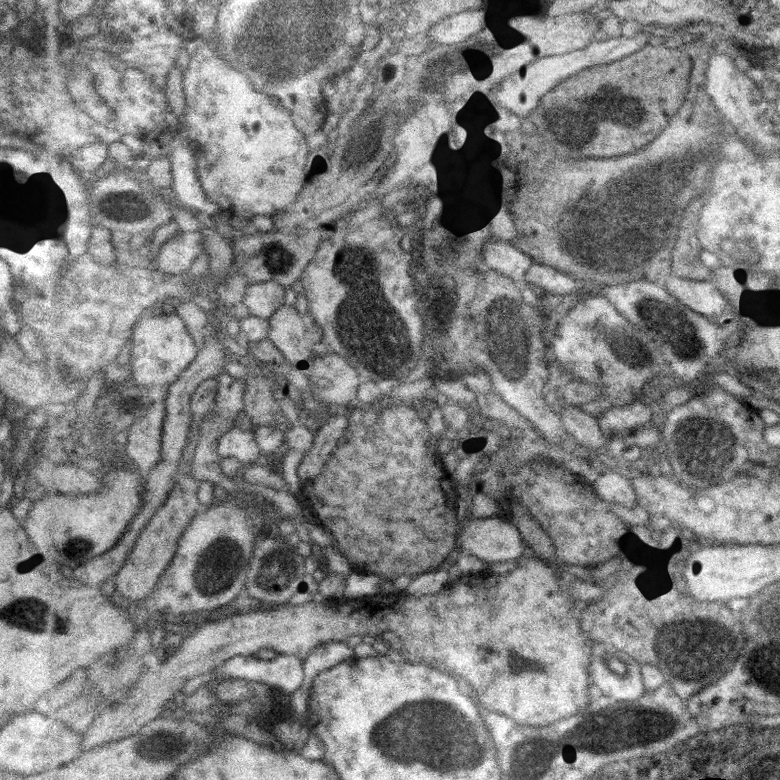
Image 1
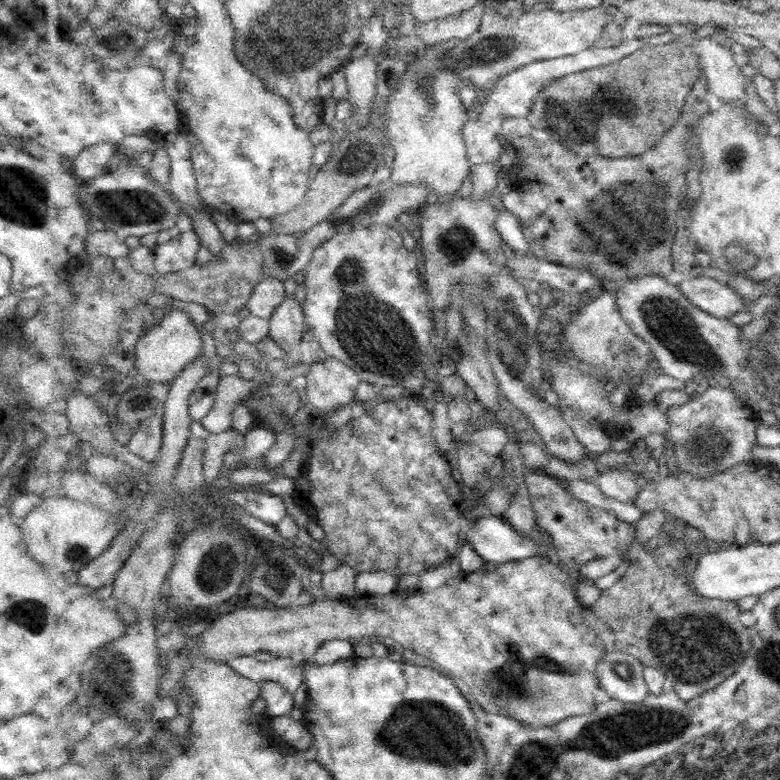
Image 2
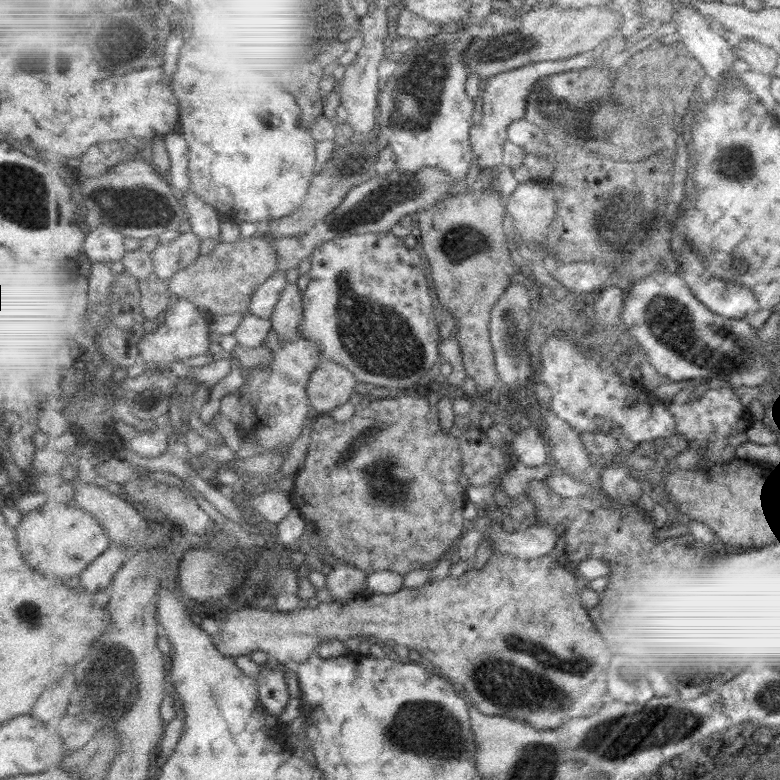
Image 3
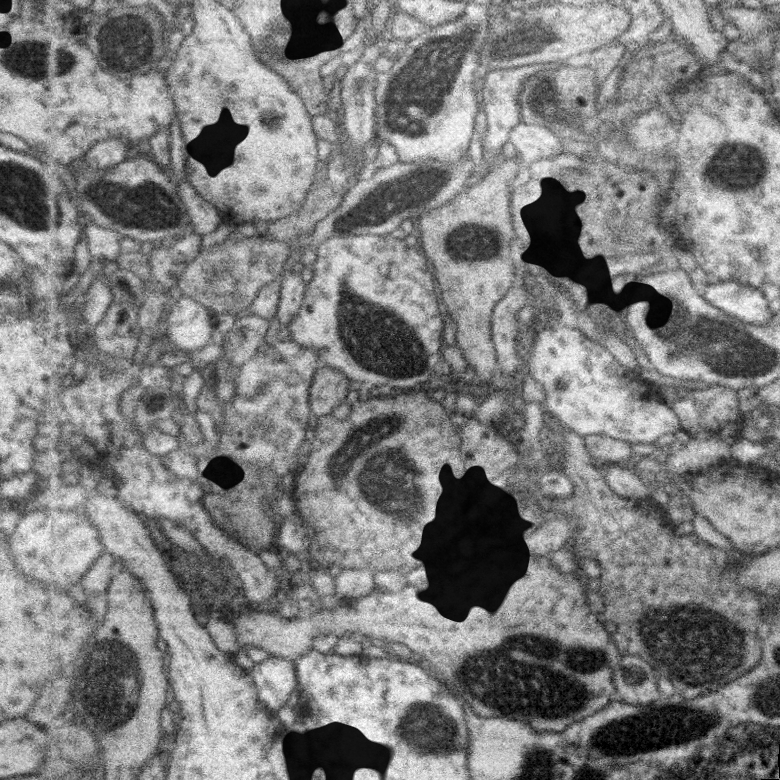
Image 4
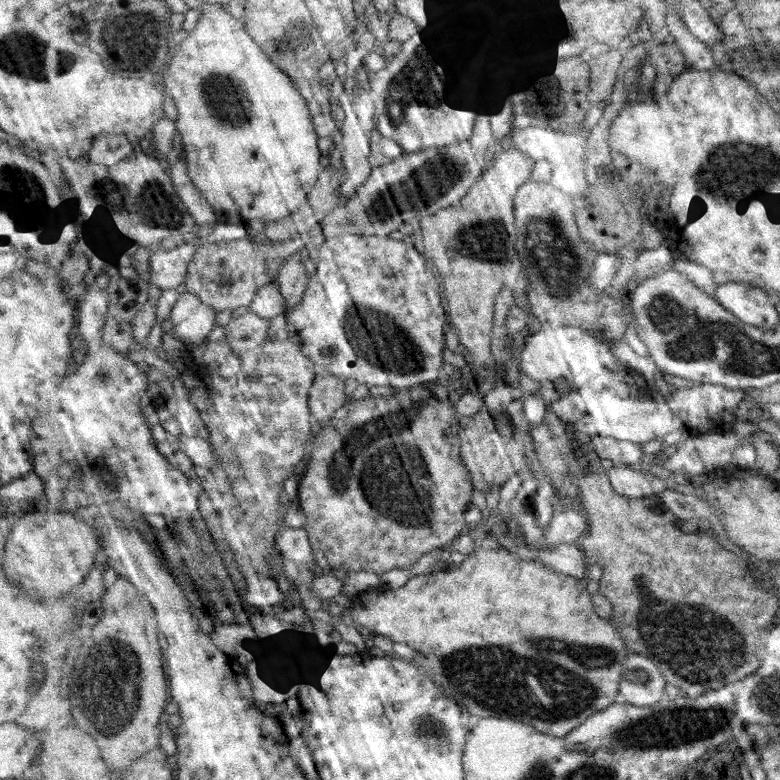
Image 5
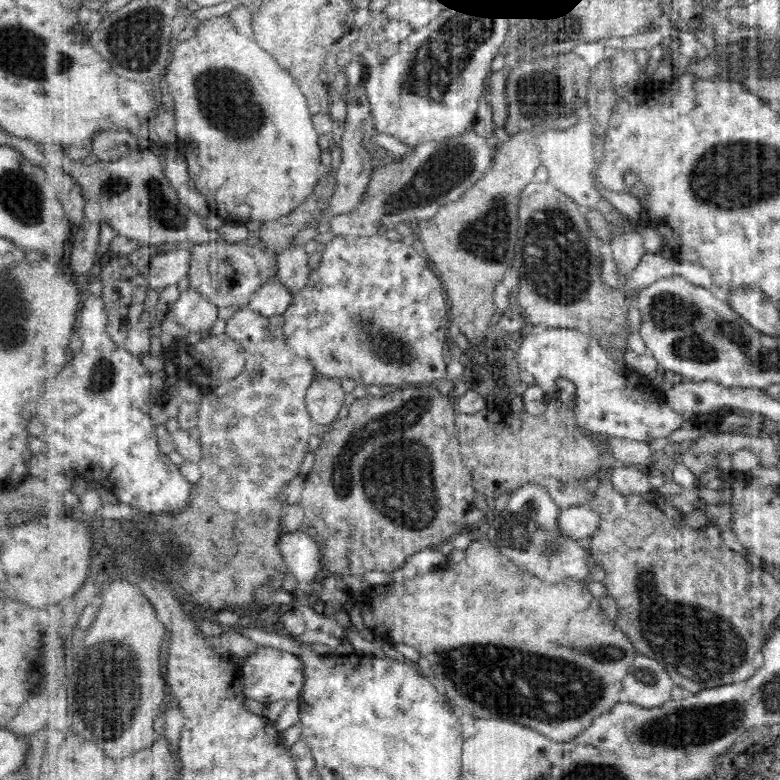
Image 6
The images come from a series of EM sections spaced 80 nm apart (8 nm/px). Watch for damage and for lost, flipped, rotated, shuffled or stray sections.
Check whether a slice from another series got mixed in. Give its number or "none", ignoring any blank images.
none

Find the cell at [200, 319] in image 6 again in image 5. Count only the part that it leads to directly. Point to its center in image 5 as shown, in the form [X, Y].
[193, 321]

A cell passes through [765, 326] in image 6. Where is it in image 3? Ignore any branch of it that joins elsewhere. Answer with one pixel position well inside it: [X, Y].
[728, 299]

